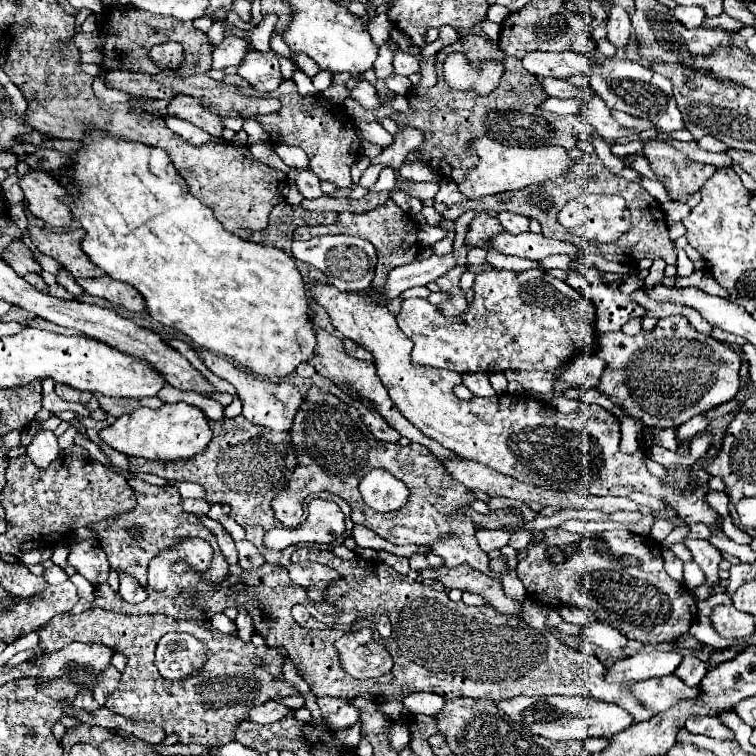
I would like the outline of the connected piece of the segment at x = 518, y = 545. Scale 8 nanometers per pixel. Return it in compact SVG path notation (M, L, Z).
M519 530L519 532L513 532L511 534L511 540L509 540L509 546L515 548L515 550L521 550L529 544L531 540L531 532L529 530Z

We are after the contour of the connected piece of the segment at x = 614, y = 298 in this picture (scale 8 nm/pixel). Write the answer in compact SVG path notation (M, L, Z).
M587 266L583 272L579 272L577 268L569 270L565 282L569 282L571 288L579 290L587 300L591 300L597 306L595 328L599 332L621 330L621 326L627 320L645 314L645 310L639 304L635 304L629 296L611 290L603 282L603 276L595 266Z

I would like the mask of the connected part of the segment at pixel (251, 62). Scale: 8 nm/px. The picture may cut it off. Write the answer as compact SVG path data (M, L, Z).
M249 52L239 66L239 76L253 84L259 92L271 92L283 82L279 58L275 52Z

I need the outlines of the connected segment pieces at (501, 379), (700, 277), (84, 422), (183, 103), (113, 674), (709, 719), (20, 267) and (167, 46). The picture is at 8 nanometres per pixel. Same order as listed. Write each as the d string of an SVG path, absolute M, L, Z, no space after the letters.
M495 372L495 374L489 374L489 380L491 380L491 386L497 394L505 394L507 392L507 380L505 380L505 374L501 372Z
M695 272L695 274L691 274L689 277L684 278L676 278L675 285L677 287L696 287L699 290L703 290L703 292L709 292L709 294L717 294L717 296L723 296L723 298L727 298L727 294L723 292L723 288L707 274L707 272Z
M81 418L81 426L87 428L87 434L95 444L103 444L99 438L99 430L103 430L107 426L107 422L95 422L93 418Z
M177 94L177 98L171 98L165 116L187 120L193 126L209 132L211 136L221 136L225 128L223 116L217 116L217 112L211 112L205 104L201 104L199 98L193 98L187 94Z
M109 666L107 672L101 676L101 682L93 688L93 694L101 706L107 702L107 696L119 686L119 678L121 678L121 672L117 672L113 666Z
M701 716L701 718L687 718L685 728L693 734L705 734L719 740L733 738L733 732L719 720L719 716Z
M15 240L5 248L5 254L1 254L1 258L19 274L25 276L29 272L41 272L41 266L37 264L37 260L33 258L33 254L29 252L29 248L21 242Z
M165 42L153 48L153 52L149 52L149 58L161 68L161 70L179 70L183 64L183 56L185 52L181 50L179 42Z

